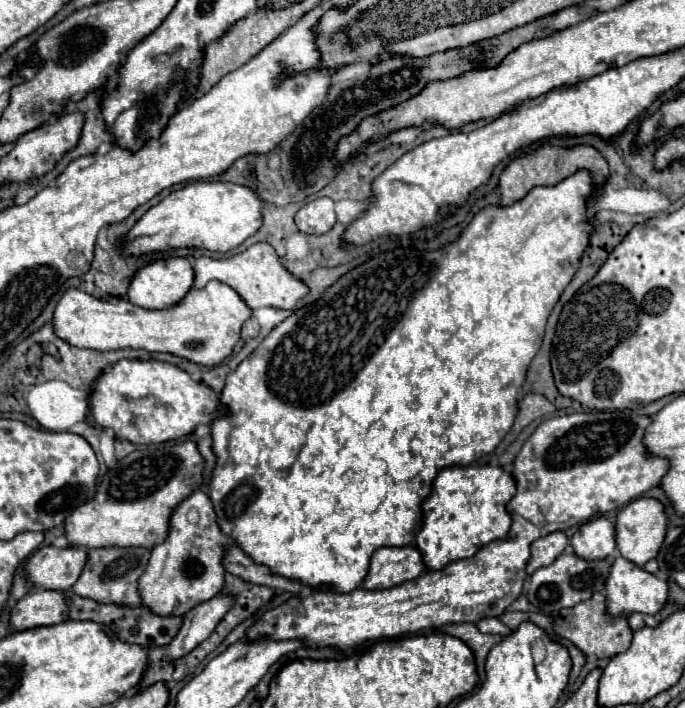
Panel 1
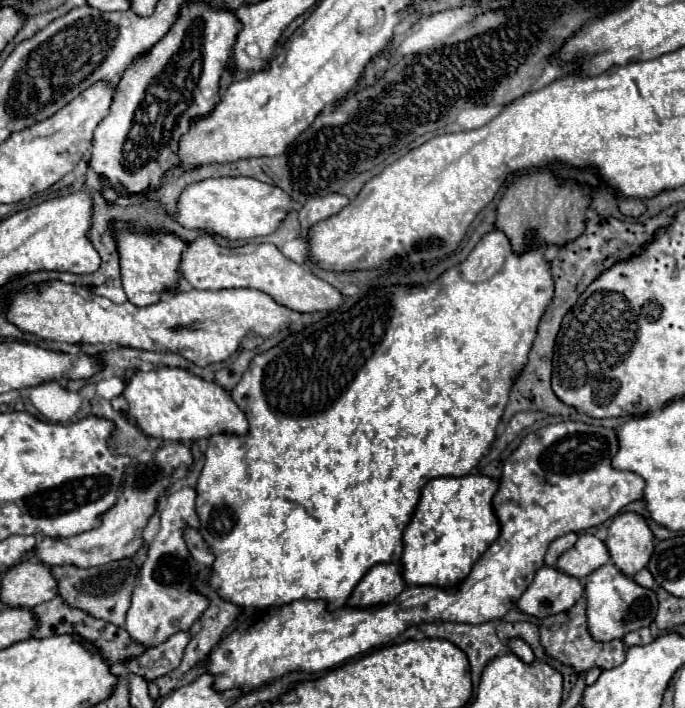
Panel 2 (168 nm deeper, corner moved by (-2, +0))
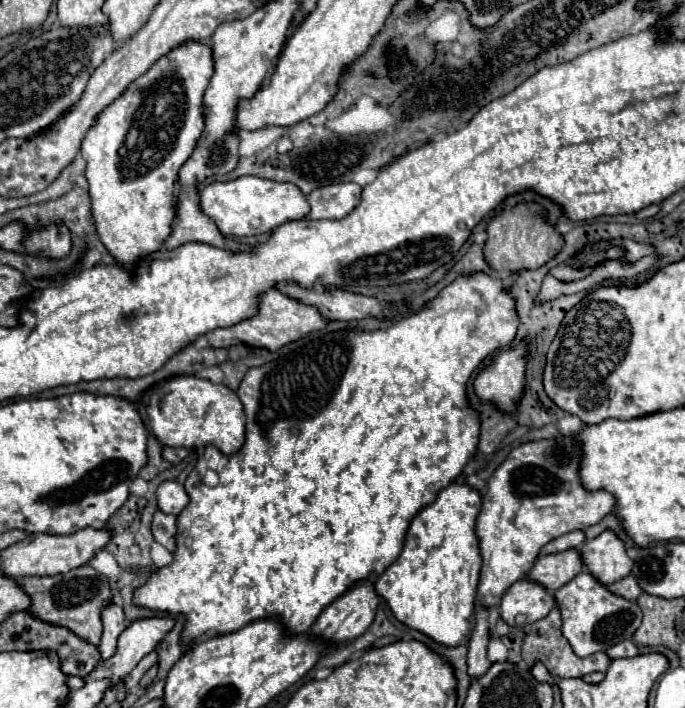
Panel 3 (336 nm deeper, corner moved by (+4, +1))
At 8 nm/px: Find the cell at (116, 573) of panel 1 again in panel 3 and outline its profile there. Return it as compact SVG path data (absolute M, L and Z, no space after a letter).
M86 564L58 576L18 578L16 584L30 596L30 606L26 608L28 614L32 614L42 622L64 626L92 646L100 644L102 622L98 612L102 610L102 604L108 604L112 600L112 592L110 592L108 580L104 576L98 576L98 572L92 566Z

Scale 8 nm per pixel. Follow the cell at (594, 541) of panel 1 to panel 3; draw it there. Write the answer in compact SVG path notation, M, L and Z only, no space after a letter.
M566 550L550 556L538 556L526 578L542 584L548 592L556 592L562 584L570 582L578 572L582 572L582 568L578 550Z

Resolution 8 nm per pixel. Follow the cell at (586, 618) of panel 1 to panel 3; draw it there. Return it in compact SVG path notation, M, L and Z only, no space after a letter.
M558 608L550 610L550 614L546 618L528 626L528 632L526 632L524 642L522 642L522 658L528 664L528 668L534 666L534 660L538 660L558 678L582 678L590 672L606 672L608 670L610 658L604 652L596 652L594 656L588 656L588 658L574 656L568 640L562 636L560 626L562 626L562 618L560 618Z

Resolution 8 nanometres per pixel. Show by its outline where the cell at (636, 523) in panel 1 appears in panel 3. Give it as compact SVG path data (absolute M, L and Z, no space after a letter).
M610 530L602 532L594 540L586 540L580 548L580 560L584 568L604 586L622 580L632 568L624 542Z

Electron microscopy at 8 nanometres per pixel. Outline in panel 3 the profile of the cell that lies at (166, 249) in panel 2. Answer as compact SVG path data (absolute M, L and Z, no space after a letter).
M194 42L182 44L182 48L174 48L170 56L162 56L162 60L158 60L150 72L134 80L118 100L104 108L96 118L96 124L86 132L82 140L82 156L88 162L86 178L90 184L96 230L108 252L116 260L122 260L122 264L130 264L134 256L156 252L162 248L166 236L170 236L170 224L176 216L176 198L172 188L178 170L190 158L196 140L202 134L202 96L212 72L214 64L210 64L210 46Z

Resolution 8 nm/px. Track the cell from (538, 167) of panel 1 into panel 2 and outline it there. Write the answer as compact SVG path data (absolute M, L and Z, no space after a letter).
M534 171L526 175L514 177L514 181L506 187L498 211L496 211L496 227L506 233L516 253L524 251L524 231L534 229L540 239L548 245L552 243L568 243L574 241L580 233L584 233L586 211L592 201L592 187L586 183L578 183L574 179L558 179L552 171Z

